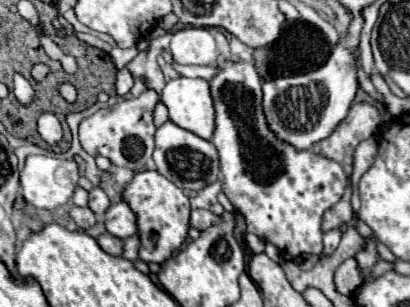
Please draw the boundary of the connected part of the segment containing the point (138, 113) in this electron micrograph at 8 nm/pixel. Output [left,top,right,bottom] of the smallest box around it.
[79,89,159,171]

